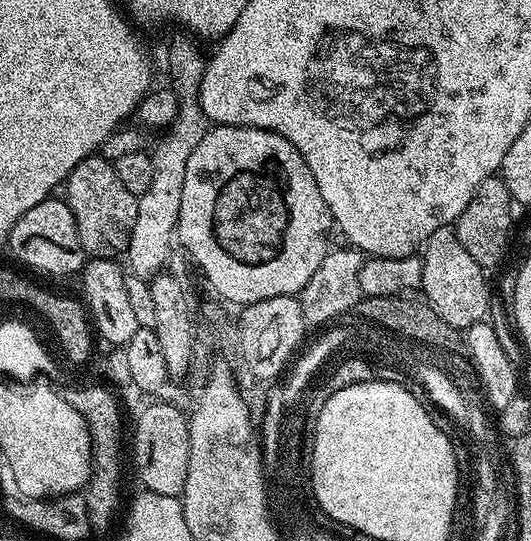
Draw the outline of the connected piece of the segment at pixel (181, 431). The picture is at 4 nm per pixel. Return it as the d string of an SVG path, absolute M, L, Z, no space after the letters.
M149 405L137 417L137 426L133 429L133 465L137 468L137 477L141 480L139 483L141 489L149 489L155 495L167 495L168 497L180 498L185 492L187 483L187 463L189 462L189 417L181 414L173 405Z

